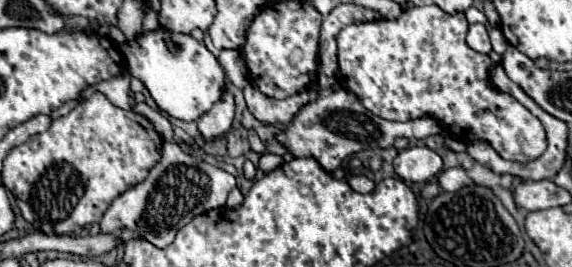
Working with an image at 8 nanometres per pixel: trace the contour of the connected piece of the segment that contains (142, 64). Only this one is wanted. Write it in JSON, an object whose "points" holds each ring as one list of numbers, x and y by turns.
{"points":[[165,29,147,31,119,47,127,71,143,81,151,97,171,117,181,121,195,121,211,109,211,105,223,93,225,73,213,53,203,43,197,43,191,35,171,33]]}

